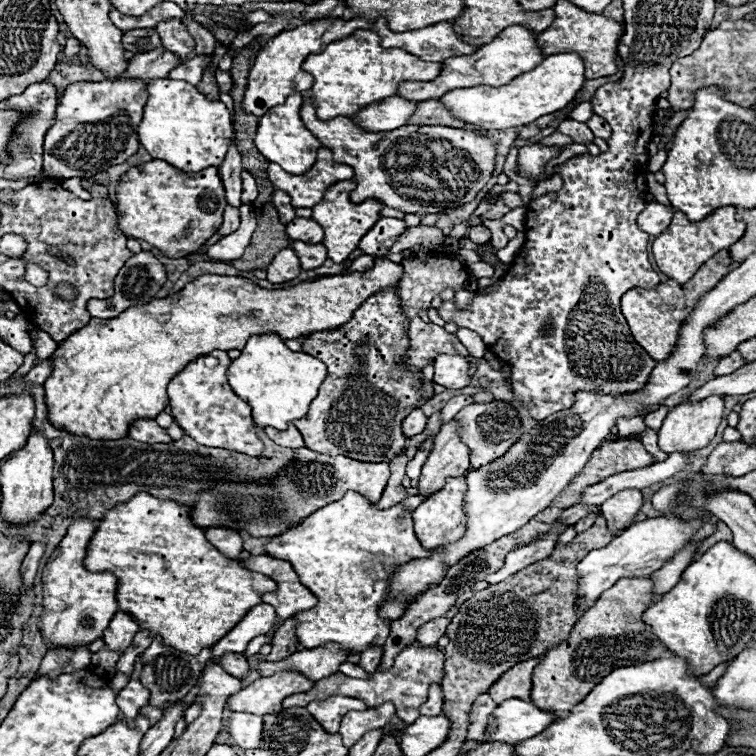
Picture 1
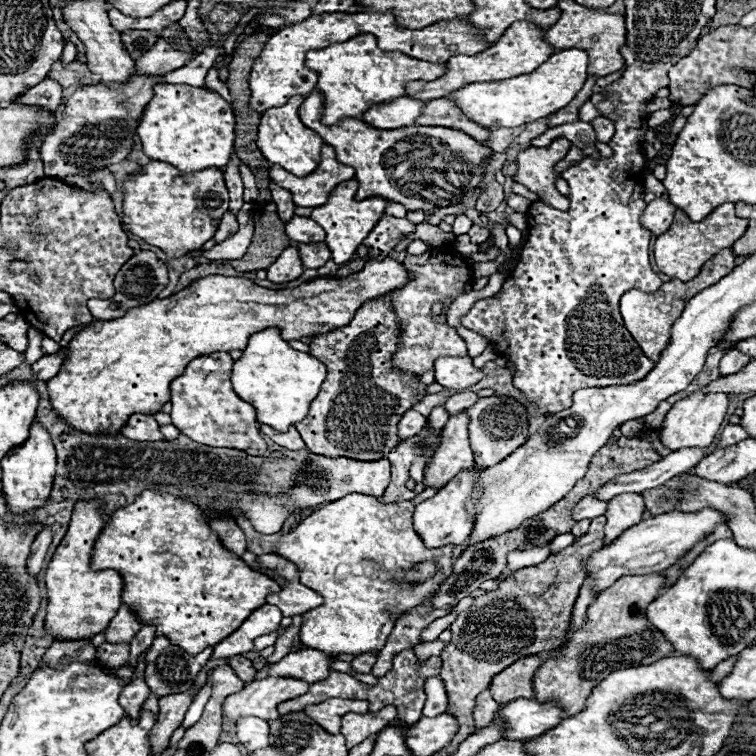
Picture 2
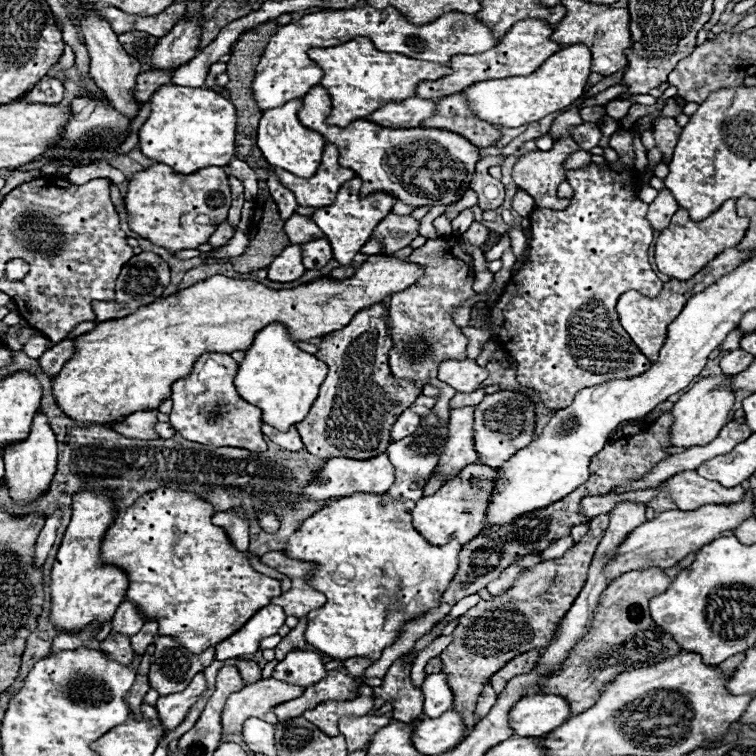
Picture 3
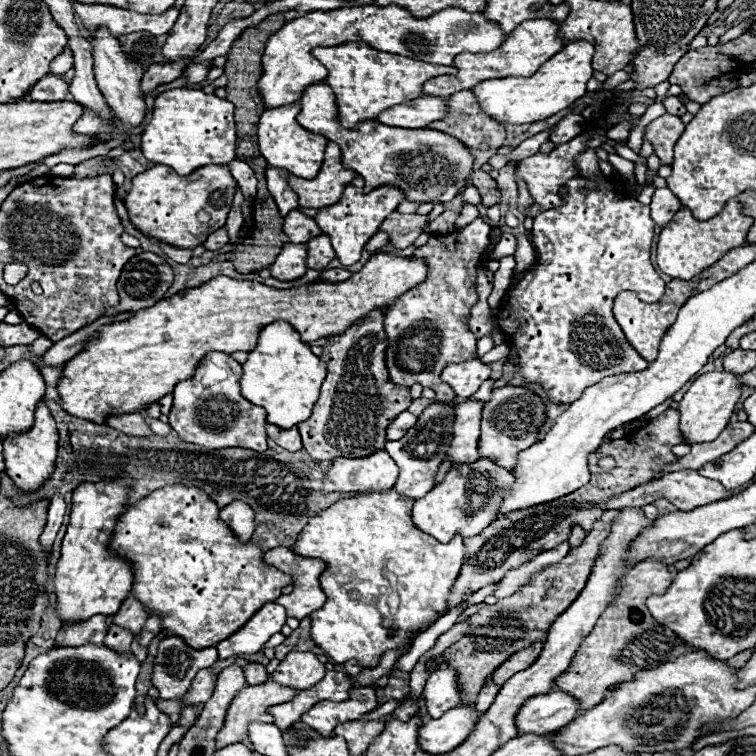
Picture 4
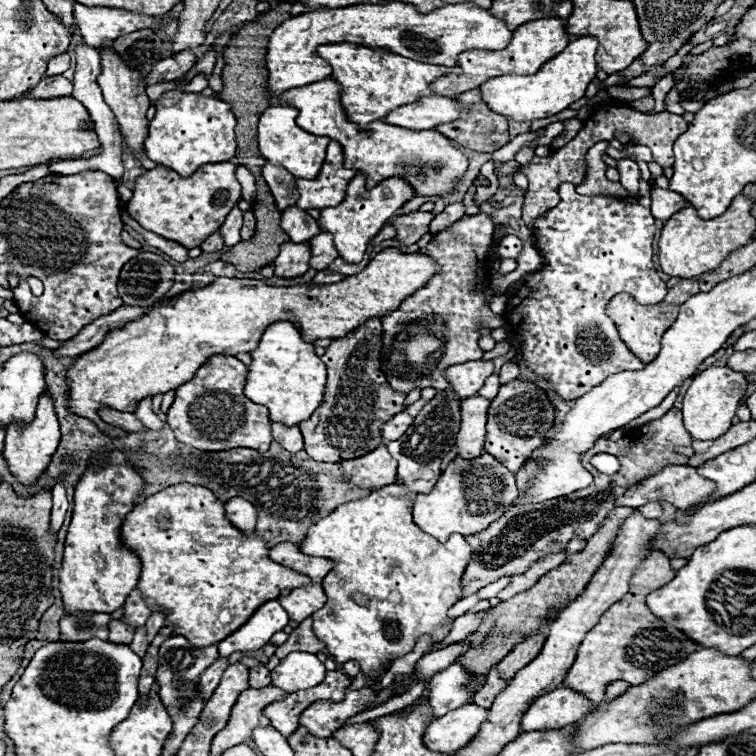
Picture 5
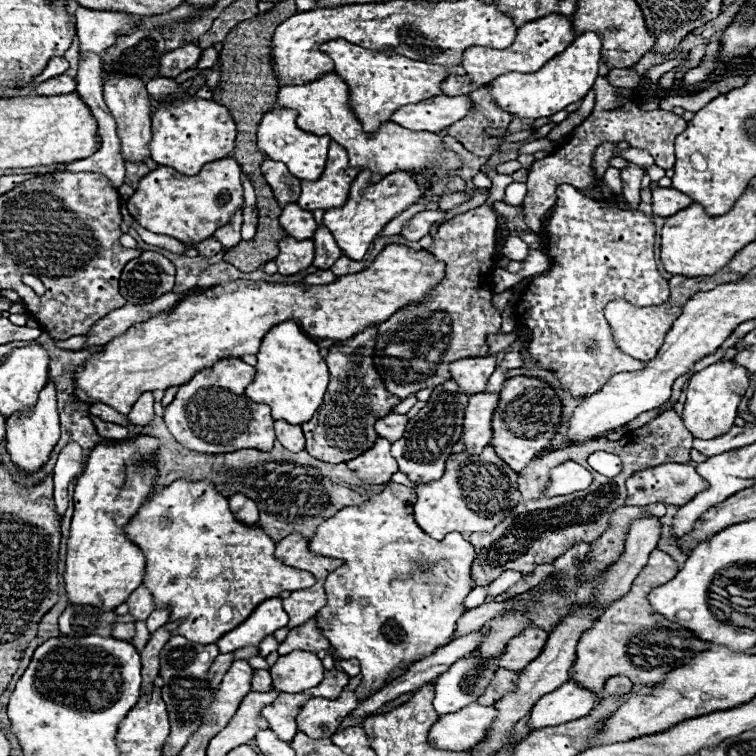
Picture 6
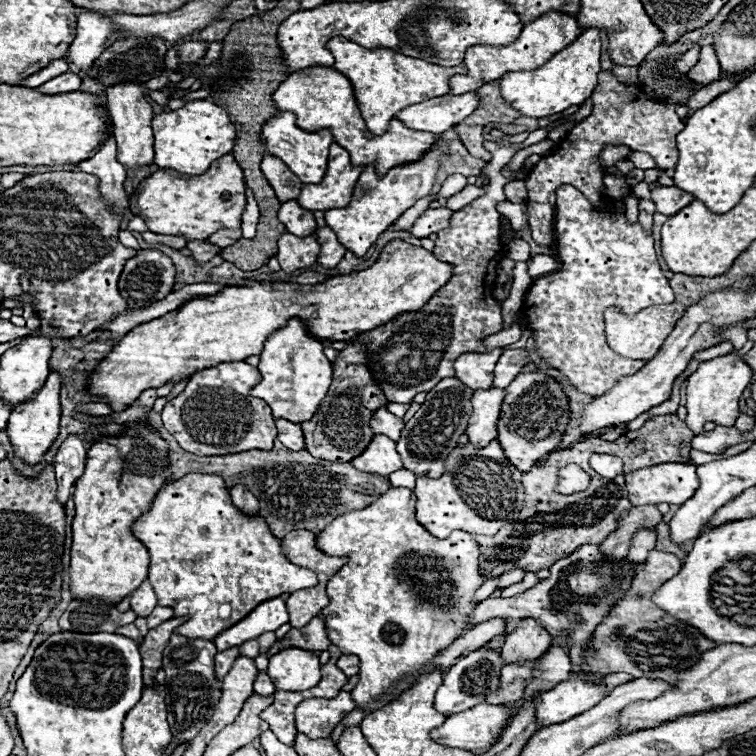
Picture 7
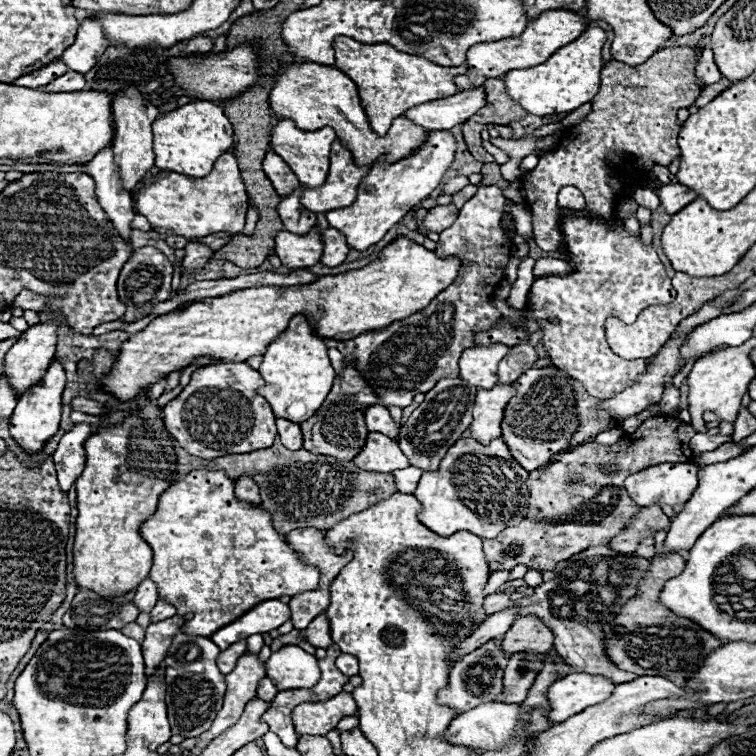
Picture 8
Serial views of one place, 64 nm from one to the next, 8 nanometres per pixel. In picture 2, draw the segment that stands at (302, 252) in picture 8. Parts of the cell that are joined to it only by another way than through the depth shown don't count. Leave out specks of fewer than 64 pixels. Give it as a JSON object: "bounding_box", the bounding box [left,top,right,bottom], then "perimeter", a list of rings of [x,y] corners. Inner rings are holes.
{"bounding_box":[268,248,302,282],"perimeter":[[[286,248],[276,262],[268,268],[268,280],[270,282],[292,282],[298,276],[302,276],[302,260],[298,254],[298,248]]]}

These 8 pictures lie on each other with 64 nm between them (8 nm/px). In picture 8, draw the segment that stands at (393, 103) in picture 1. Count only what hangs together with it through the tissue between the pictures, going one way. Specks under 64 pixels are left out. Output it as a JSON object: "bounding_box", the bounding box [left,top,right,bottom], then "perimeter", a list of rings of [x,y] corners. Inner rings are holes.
{"bounding_box":[404,88,486,130],"perimeter":[[[476,88],[472,92],[458,92],[456,96],[448,96],[448,100],[432,100],[432,104],[418,104],[416,108],[404,112],[404,116],[426,130],[450,130],[456,124],[462,124],[464,120],[474,116],[484,106],[486,106],[486,92],[484,88]]]}

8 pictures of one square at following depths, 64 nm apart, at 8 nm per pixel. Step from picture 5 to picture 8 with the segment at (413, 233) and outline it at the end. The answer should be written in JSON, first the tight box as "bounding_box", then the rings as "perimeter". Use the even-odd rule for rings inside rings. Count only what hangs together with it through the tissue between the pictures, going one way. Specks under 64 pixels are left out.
{"bounding_box":[420,204,460,234],"perimeter":[[[446,204],[446,206],[436,206],[428,210],[428,216],[424,218],[424,224],[420,228],[422,234],[426,234],[428,230],[432,232],[442,232],[444,228],[448,228],[448,224],[452,224],[452,220],[456,220],[456,212],[460,212],[454,204]]]}

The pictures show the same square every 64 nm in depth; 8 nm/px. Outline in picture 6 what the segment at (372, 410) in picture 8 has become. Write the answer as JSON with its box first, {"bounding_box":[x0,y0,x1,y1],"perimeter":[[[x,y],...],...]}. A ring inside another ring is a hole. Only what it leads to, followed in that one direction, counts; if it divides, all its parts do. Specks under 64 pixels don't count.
{"bounding_box":[374,414,408,440],"perimeter":[[[386,414],[382,416],[380,420],[376,420],[374,428],[378,432],[378,436],[382,438],[388,438],[388,440],[398,440],[402,434],[404,434],[404,428],[406,428],[406,422],[408,418],[404,414]]]}

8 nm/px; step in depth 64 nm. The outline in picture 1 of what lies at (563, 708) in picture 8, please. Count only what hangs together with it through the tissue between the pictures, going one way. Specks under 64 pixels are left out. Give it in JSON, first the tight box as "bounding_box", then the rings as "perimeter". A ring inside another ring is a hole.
{"bounding_box":[488,698,556,744],"perimeter":[[[520,698],[506,700],[498,704],[488,722],[488,732],[496,742],[516,744],[520,740],[532,738],[544,728],[548,728],[556,720],[556,714],[544,712],[536,708],[532,702],[524,702]]]}

